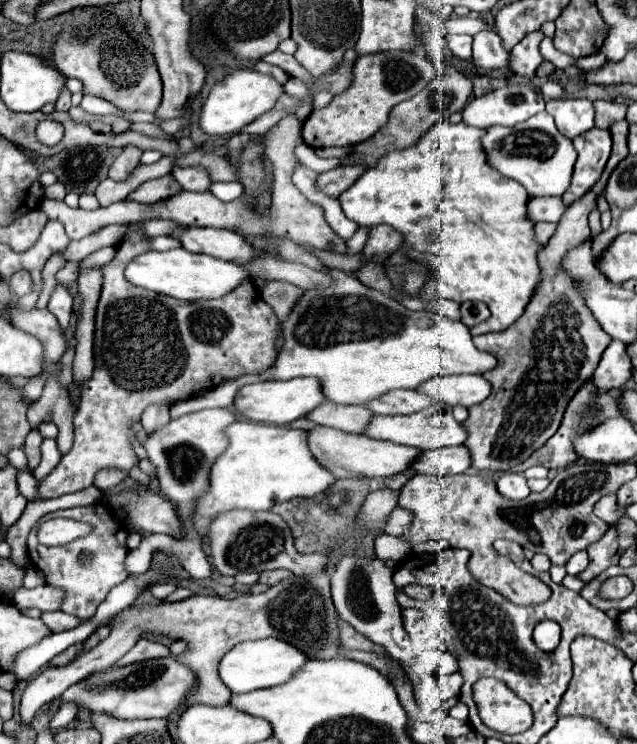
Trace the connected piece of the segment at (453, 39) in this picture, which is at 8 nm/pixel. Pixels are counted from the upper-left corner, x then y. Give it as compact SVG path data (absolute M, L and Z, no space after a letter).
M466 34L448 36L448 38L446 38L446 44L448 44L448 48L450 48L456 56L460 56L460 58L464 58L464 60L468 60L468 58L472 56L472 36L466 36Z

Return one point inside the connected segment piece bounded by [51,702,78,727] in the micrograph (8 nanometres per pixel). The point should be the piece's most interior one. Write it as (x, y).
(68, 713)

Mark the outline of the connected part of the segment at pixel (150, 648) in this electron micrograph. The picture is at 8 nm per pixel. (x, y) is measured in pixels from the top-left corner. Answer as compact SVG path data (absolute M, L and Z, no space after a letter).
M140 638L136 642L136 646L130 652L126 652L126 656L122 656L114 666L136 664L136 662L144 662L144 660L150 660L150 658L162 658L162 656L168 656L168 654L170 654L168 646L154 642L150 638Z

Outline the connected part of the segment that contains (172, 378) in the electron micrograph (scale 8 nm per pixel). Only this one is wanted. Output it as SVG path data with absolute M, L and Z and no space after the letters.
M136 222L136 226L138 230L128 234L118 244L114 260L102 266L104 284L102 284L102 292L96 308L96 330L94 330L96 368L92 378L84 382L82 398L74 416L74 446L66 456L62 456L54 472L50 472L46 480L40 480L36 500L58 498L64 494L84 490L92 486L94 474L102 468L130 470L138 462L138 456L132 450L132 440L136 438L132 424L140 422L140 416L148 406L188 400L200 394L202 390L216 388L218 384L230 378L264 372L276 358L274 342L276 342L278 320L272 308L260 298L254 284L242 284L242 288L218 300L196 300L196 302L174 300L170 296L126 284L124 268L136 256L150 250L150 244L148 244L150 236L146 236L146 232L140 228L142 222Z

